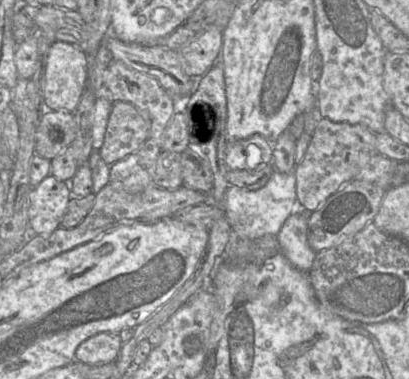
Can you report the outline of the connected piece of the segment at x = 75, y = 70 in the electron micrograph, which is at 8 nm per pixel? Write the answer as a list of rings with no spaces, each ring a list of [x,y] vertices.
[[[64,41],[50,45],[43,81],[43,106],[47,110],[74,112],[86,89],[87,56]]]

